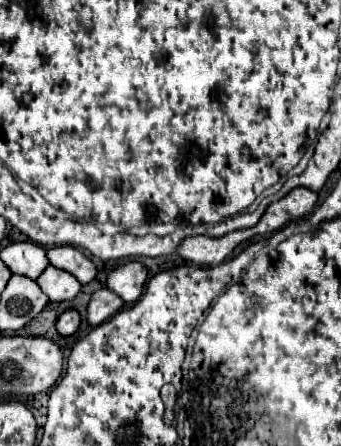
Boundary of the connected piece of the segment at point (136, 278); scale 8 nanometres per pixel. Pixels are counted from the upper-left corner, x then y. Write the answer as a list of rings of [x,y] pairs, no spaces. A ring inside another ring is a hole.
[[[128,262],[108,274],[106,288],[118,294],[126,304],[132,304],[142,296],[146,278],[148,272],[140,262]]]

